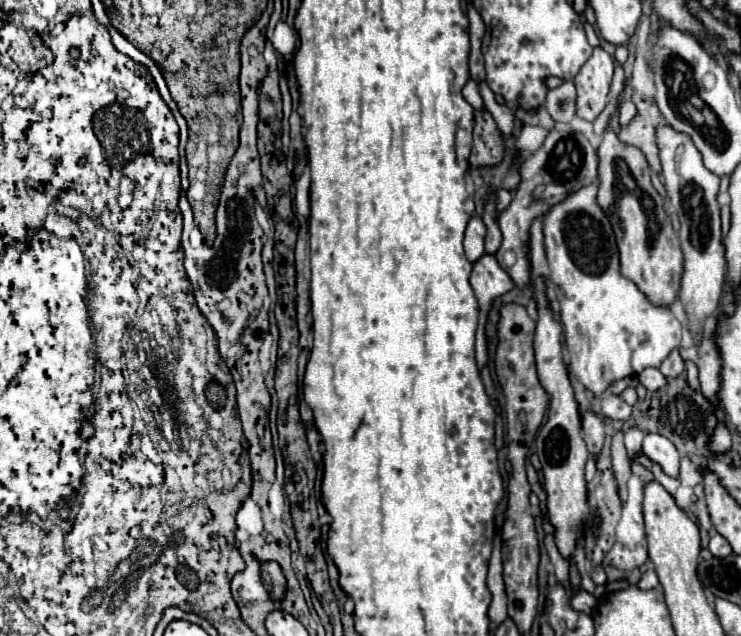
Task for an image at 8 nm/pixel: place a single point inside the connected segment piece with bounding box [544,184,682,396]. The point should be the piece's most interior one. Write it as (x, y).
(612, 331)

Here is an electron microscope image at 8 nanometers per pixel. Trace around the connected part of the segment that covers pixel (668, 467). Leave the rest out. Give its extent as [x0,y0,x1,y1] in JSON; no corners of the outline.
[642,434,680,478]

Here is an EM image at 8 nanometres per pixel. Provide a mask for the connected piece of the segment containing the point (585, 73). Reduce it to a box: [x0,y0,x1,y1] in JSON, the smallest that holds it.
[574,48,614,122]

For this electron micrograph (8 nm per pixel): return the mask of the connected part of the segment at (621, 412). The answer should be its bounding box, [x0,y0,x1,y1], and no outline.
[602,392,632,420]

